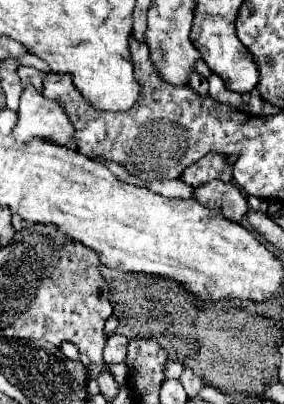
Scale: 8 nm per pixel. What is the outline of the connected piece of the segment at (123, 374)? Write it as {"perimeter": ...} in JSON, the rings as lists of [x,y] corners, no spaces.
{"perimeter":[[[121,363],[121,365],[105,365],[105,367],[107,367],[109,375],[113,375],[113,379],[117,381],[117,385],[123,387],[125,379],[127,379],[127,365]]]}

